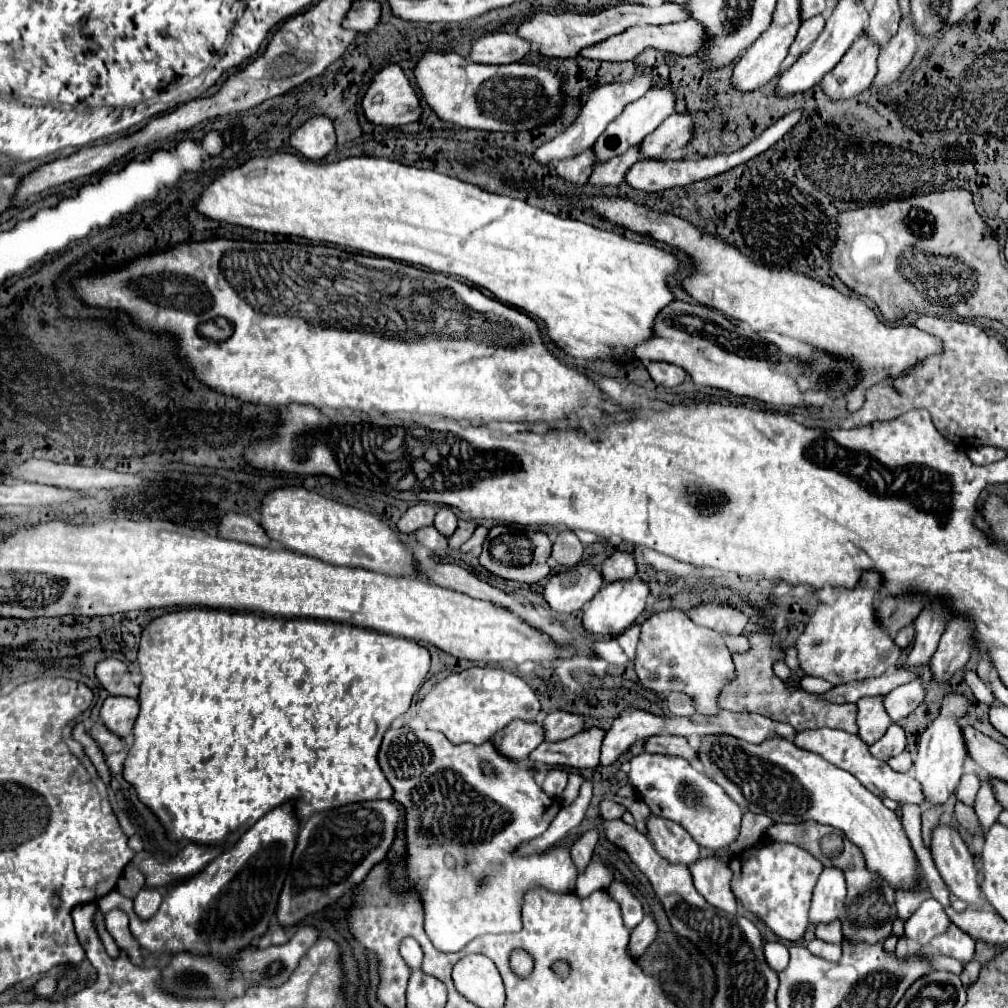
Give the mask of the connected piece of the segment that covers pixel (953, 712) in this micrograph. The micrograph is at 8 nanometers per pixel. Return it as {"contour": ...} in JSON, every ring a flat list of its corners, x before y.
{"contour":[[947,695,943,699,941,715,925,729,925,733,919,739,919,749,917,749,917,759,915,759,915,779,921,785,925,803,929,805,943,805,959,785,961,767,967,757,959,721,967,713,967,703,969,701,963,695]]}

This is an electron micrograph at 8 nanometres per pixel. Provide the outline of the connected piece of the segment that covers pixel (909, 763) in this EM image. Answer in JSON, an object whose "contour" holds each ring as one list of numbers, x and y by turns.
{"contour":[[903,751,901,755,897,755,897,757,891,757,887,763,889,763,889,767,891,767,893,771,907,773,907,771,913,767,913,757,911,757,911,753,909,753,909,751]]}

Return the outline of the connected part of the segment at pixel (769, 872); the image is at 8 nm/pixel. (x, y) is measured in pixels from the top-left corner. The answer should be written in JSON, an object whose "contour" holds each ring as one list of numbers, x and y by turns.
{"contour":[[775,841,745,849,743,853,733,857,729,867,733,871,731,891,735,899,749,913,765,921,767,927,771,927,780,938,798,943,805,927,809,927,807,911,811,903,811,893,817,883,817,877,823,871,823,865,801,847,793,843]]}

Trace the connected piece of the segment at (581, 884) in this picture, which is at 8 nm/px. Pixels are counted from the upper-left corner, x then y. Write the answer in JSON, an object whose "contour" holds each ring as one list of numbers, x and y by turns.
{"contour":[[592,860,583,873,577,877,575,893,579,897,589,897,593,891,605,891,613,881,613,873,600,860]]}

